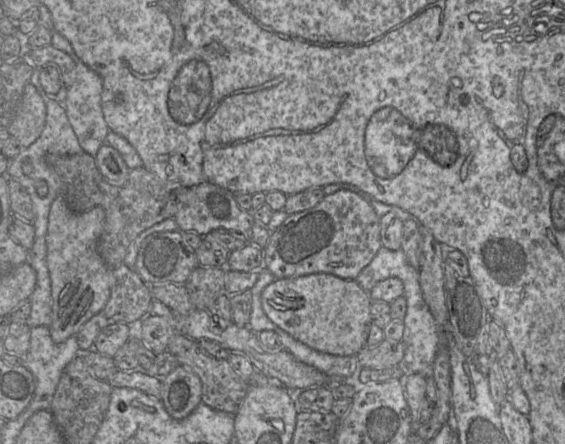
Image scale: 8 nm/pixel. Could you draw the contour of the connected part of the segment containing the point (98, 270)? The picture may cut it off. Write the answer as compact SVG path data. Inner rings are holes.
M59 195L52 202L46 236L47 266L51 279L52 340L59 344L76 335L91 317L101 311L111 294L110 269L97 251L97 243L105 224L105 211L95 206L82 213L72 211Z

